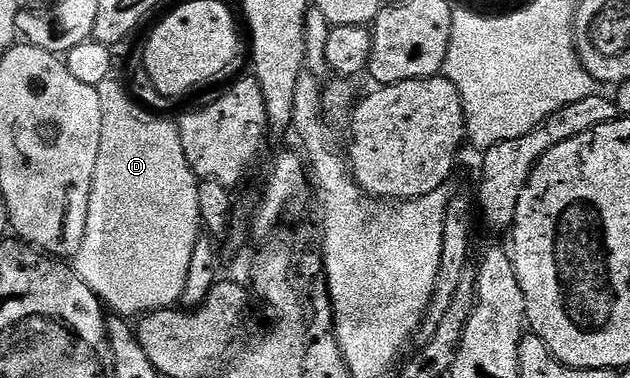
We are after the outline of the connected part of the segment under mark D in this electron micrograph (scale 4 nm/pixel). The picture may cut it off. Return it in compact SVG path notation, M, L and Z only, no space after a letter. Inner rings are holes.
M110 77L102 80L102 84L96 87L98 96L102 100L102 112L104 113L102 116L102 144L98 148L98 164L94 168L94 184L90 192L90 208L86 216L86 236L82 240L82 248L78 248L76 253L74 269L76 275L99 296L101 302L111 313L125 316L133 316L132 314L143 316L145 314L153 314L156 310L167 310L175 307L182 296L182 288L186 288L186 272L190 272L192 253L196 243L202 237L200 213L198 212L198 188L200 187L200 182L186 160L186 152L182 152L179 125L175 121L167 122L164 116L145 108L131 93L128 95L116 81L115 77Z

